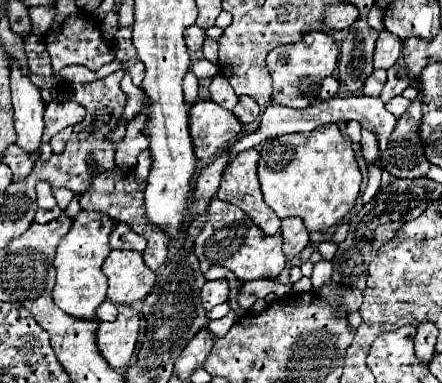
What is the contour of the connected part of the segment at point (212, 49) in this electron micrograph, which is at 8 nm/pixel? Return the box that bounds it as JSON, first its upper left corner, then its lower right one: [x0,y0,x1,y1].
[202,39,218,65]

